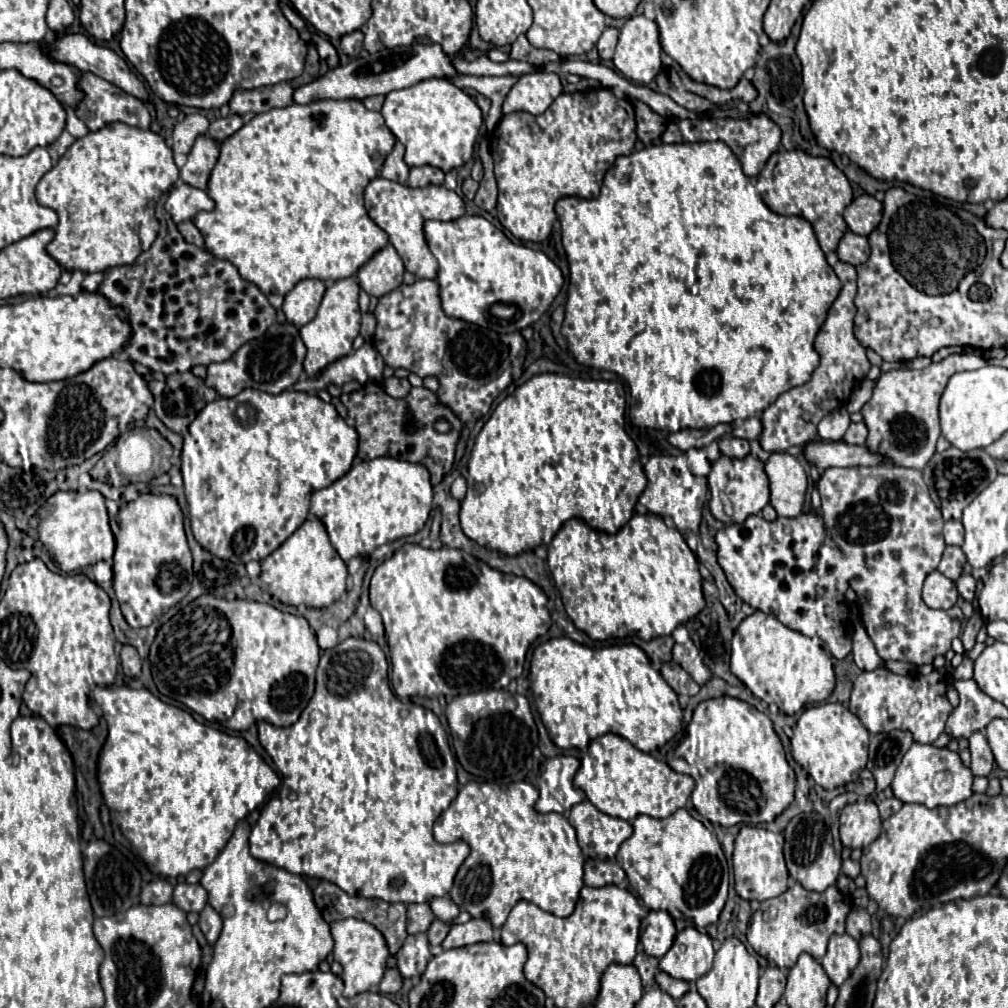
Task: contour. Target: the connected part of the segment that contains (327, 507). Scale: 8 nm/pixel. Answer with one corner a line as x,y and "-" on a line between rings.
375,458
355,464
343,478
335,480
329,488
317,490
311,496
311,514
315,514
325,524
331,544
335,546
339,556
347,562
353,556
371,554
381,544
387,544
403,536
411,536
417,530
421,530
429,518
431,504
433,504
433,488
429,482
429,470
425,470
425,466
413,462
401,462
395,458

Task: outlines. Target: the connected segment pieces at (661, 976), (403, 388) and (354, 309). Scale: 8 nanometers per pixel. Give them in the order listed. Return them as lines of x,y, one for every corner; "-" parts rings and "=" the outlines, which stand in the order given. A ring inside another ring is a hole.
657,972
657,974
655,974
655,982
659,984
661,990
665,990
665,992
667,992
669,996
673,996
675,1000
681,998
681,996
689,990
689,984
687,984
687,982
669,978
669,974
665,974
665,972
=
391,376
383,384
385,384
385,392
389,396
393,396
393,398
403,398
411,390
411,384
409,384
407,378
395,378
395,376
=
341,278
335,280
327,290
321,300
321,306
317,310
317,316
301,326
301,338
307,346
307,356
305,356
305,372
315,378
327,364
335,362
337,358
349,354
353,350
353,340
359,334
359,322
361,322
361,312
359,312
359,284
355,278

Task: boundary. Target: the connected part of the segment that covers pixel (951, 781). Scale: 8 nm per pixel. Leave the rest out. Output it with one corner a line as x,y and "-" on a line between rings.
915,742
903,756
903,762
899,764
895,778
891,782
891,790
895,798
899,798
901,802
913,802
913,804
923,804
927,808
937,808
937,806
953,806
957,802
967,800
973,794
971,784
973,784
973,774
969,768
963,766
957,752

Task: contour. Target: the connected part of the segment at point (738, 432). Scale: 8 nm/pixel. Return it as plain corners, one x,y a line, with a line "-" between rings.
747,418
747,420
739,422
739,424
735,424
733,436
745,438
745,440
759,440
761,430
763,430
763,426
761,426
759,418

